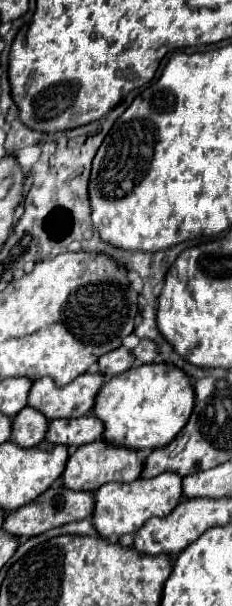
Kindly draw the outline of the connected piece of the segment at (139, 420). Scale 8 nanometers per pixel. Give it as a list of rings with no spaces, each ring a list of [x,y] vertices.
[[[149,363],[149,365],[135,365],[127,369],[125,373],[111,377],[101,391],[95,397],[93,405],[93,415],[101,419],[105,431],[103,439],[109,443],[115,443],[117,447],[129,447],[133,451],[143,451],[143,449],[159,449],[165,447],[167,443],[173,441],[173,437],[181,431],[181,427],[187,423],[191,411],[193,411],[193,383],[191,379],[175,365],[165,365],[165,363]]]

